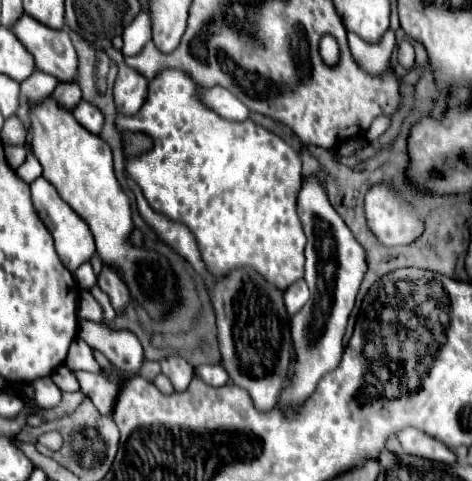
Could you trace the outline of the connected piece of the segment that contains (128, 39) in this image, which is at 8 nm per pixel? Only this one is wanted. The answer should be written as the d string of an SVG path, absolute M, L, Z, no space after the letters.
M140 12L134 22L124 30L124 56L136 56L144 44L152 38L152 26L150 26L150 12Z

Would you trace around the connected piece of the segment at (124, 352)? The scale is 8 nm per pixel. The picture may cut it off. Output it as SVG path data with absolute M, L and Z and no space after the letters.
M80 320L78 336L80 336L88 346L100 350L100 352L108 358L108 362L110 362L110 368L102 368L100 374L92 374L94 380L96 380L94 386L100 386L102 390L106 390L106 392L110 392L110 394L86 394L86 396L94 402L94 406L96 406L102 414L112 414L112 406L114 406L114 400L116 400L116 396L118 396L118 392L120 392L120 384L126 382L126 380L130 380L130 378L134 378L134 376L140 372L140 368L142 368L142 362L144 362L142 344L140 344L138 338L136 338L132 332L128 332L128 330L118 330L118 332L114 332L114 330L110 330L108 326L102 326L100 322L88 322L88 320Z

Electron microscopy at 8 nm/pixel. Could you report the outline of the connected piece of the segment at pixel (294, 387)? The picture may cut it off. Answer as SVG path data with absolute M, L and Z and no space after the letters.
M304 180L298 194L298 214L308 238L304 252L304 280L310 288L310 300L298 314L292 316L292 340L298 362L296 376L292 378L290 388L286 388L286 392L282 392L280 396L280 404L284 404L286 408L306 400L314 392L318 380L338 366L344 352L342 336L346 330L346 322L366 274L366 252L340 220L338 212L328 204L328 196L322 186L308 184L308 180Z

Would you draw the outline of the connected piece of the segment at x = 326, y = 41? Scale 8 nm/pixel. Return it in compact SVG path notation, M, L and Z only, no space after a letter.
M324 36L320 40L320 56L328 66L334 66L338 62L340 50L338 50L338 42L332 36Z

